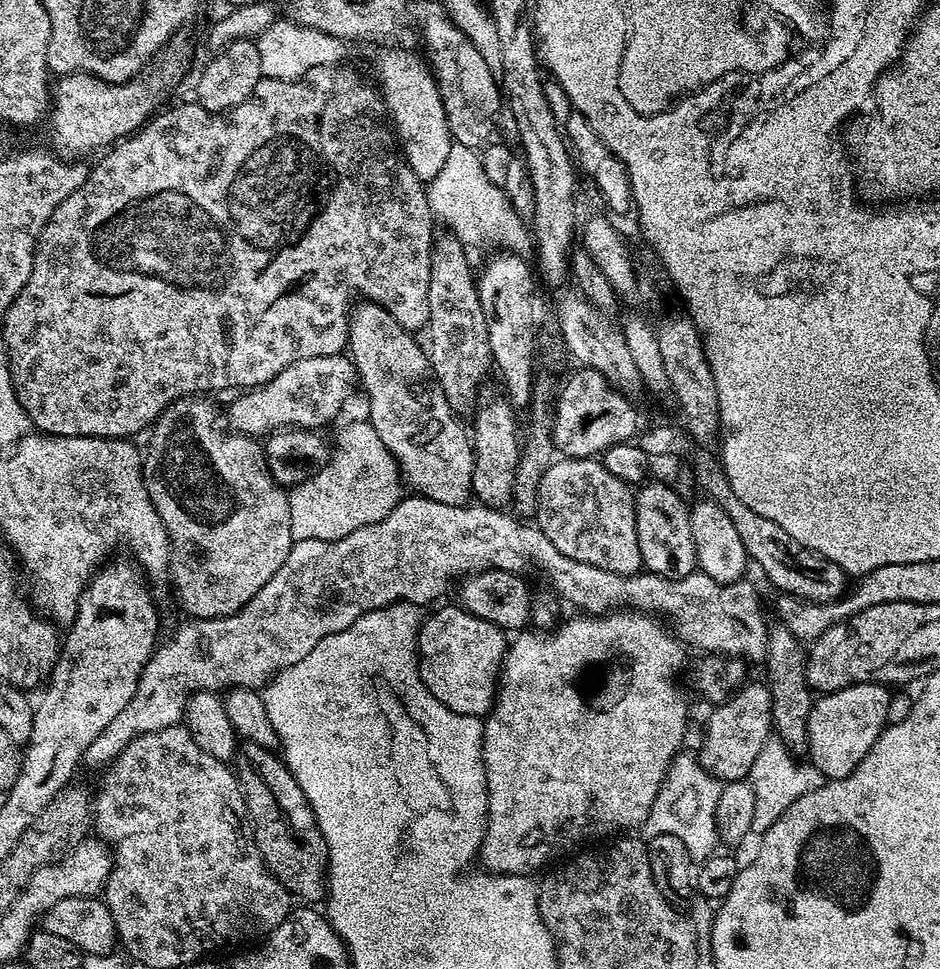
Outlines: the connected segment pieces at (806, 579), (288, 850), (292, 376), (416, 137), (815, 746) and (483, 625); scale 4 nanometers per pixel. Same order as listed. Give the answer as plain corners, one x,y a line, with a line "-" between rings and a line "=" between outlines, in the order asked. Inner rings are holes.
708,458
700,459
694,464
693,477
695,485
701,488
707,499
712,499
729,515
737,527
738,536
748,552
749,561
764,571
764,576
777,588
777,593
796,596
799,600
809,600
815,604
829,604
840,599
846,591
846,573
830,558
794,542
778,522
754,514
748,506
734,493
730,480
726,478
719,463
=
240,764
235,765
234,771
246,802
252,837
265,866
297,901
323,901
328,891
328,847
320,831
311,830
295,836
271,786
260,777
259,770
252,764
=
345,353
299,359
282,370
281,374
275,375
270,382
237,395
240,397
228,408
227,427
239,435
253,438
262,438
274,431
293,427
318,430
339,414
358,385
356,367
=
392,48
377,58
374,80
384,99
386,116
394,129
404,160
419,180
427,182
436,177
442,166
446,166
446,158
454,141
436,80
432,77
429,65
421,57
420,60
404,48
=
855,684
846,686
842,690
825,692
813,703
808,719
808,747
807,759
812,767
817,768
825,781
846,778
870,754
870,746
878,742
880,733
888,724
888,707
893,693
882,684
=
462,606
455,607
437,607
437,612
421,623
416,650
422,682
442,706
458,714
484,718
492,711
496,700
506,636
498,626
478,618

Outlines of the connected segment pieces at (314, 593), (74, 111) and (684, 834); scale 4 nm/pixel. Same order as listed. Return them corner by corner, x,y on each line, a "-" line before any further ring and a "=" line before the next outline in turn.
410,494
407,495
405,498
402,498
399,501
399,503
397,503
394,506
394,510
391,512
391,514
386,518
380,520
378,524
367,524
366,526
359,528
358,530
354,530
350,534
346,534
346,538
338,538
337,540
295,541
295,543
293,543
292,549
290,550
290,554
286,554
286,562
282,562
282,566
278,566
278,574
274,574
274,578
270,578
270,582
266,582
266,586
262,586
262,590
258,590
258,594
254,594
254,598
250,598
250,602
242,610
238,610
237,612
235,612
234,614
230,614
229,616
223,616
222,618
214,618
213,620
197,620
195,618
185,619
185,624
182,625
181,628
178,629
177,632
174,633
173,636
165,642
165,644
163,641
163,643
161,643
159,647
157,647
155,651
153,651
151,658
148,659
148,661
146,662
146,666
142,670
142,674
140,675
140,681
138,682
138,690
134,690
134,698
130,698
130,702
126,706
126,710
122,710
122,714
118,714
118,718
114,718
114,722
110,722
110,726
106,726
106,730
102,730
102,734
98,734
98,738
94,738
94,742
90,742
90,746
88,747
88,749
86,750
86,754
84,755
83,763
85,765
89,764
90,767
97,768
97,770
103,770
107,768
113,760
116,760
118,758
118,754
122,754
122,750
126,750
126,746
130,746
130,742
134,742
134,738
138,738
142,734
150,734
151,732
157,732
158,730
166,730
167,728
177,727
177,725
179,725
181,721
185,719
188,700
190,697
193,696
195,692
205,691
220,694
223,693
225,690
231,690
233,688
250,688
255,690
263,689
264,685
267,684
269,680
273,680
273,678
279,675
280,672
286,670
290,666
294,666
298,662
302,662
302,658
306,658
306,654
310,654
310,650
314,650
314,646
318,646
318,642
322,642
322,638
326,638
330,634
338,634
342,630
346,630
347,628
349,628
349,626
351,626
351,624
353,624
354,622
358,622
358,618
362,618
366,614
370,614
371,612
373,612
374,610
378,610
379,608
385,608
386,606
390,606
391,604
399,604
401,602
406,604
418,604
421,606
427,606
427,604
432,603
432,605
435,605
437,602
440,602
435,602
435,600
440,600
443,598
444,595
447,594
448,583
450,583
451,580
457,579
456,581
459,581
463,577
472,575
473,572
484,572
487,568
497,568
498,570
506,570
507,572
514,572
517,574
527,574
526,572
541,572
541,574
544,575
545,582
549,584
545,585
547,585
547,587
551,589
551,591
555,593
555,595
559,597
559,599
563,601
563,603
565,600
566,603
573,604
573,606
576,607
576,610
579,610
581,613
584,614
607,614
613,610
623,609
625,606
632,610
639,610
645,614
661,614
660,612
665,612
665,614
668,615
670,619
672,619
673,625
671,624
671,627
674,629
675,635
679,637
679,639
683,641
685,645
691,646
691,644
697,644
698,647
705,648
703,650
705,653
719,654
721,656
727,656
729,658
743,658
745,661
748,662
751,662
751,660
756,660
756,662
760,662
763,661
764,658
764,646
766,644
766,638
768,637
768,630
770,624
769,621
764,621
764,608
762,605
760,605
760,592
758,589
755,588
754,585
751,584
751,579
745,578
742,580
735,580
733,584
718,584
714,582
714,578
710,578
708,575
706,575
706,573
699,570
691,572
690,574
686,574
686,578
682,578
681,580
667,580
666,578
662,578
658,574
654,574
653,572
649,572
647,570
641,570
637,572
635,576
613,576
609,574
609,572
607,572
606,570
602,570
601,568
595,568
594,566
590,566
589,564
583,564
582,562
578,562
574,558
566,558
566,554
562,554
560,550
555,549
554,542
550,542
550,538
546,538
546,534
542,534
542,530
539,528
539,526
532,522
521,522
509,515
507,511
499,510
497,508
489,508
487,504
481,504
479,502
469,502
466,504
447,504
446,502
434,502
430,498
426,498
425,496
421,496
419,494
=
165,47
144,71
124,84
111,84
85,72
61,75
50,92
51,147
65,158
80,158
83,152
103,149
139,132
188,68
187,50
172,47
=
687,750
677,752
658,790
658,798
654,798
654,806
650,806
650,814
642,826
643,835
651,838
658,834
674,834
674,838
686,846
693,862
707,860
718,848
716,811
721,787
721,781
695,755
691,756

